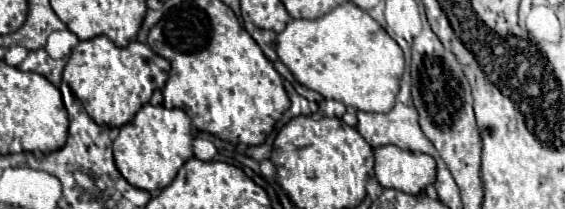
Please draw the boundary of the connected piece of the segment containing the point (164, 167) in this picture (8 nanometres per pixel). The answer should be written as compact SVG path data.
M144 105L132 123L120 127L120 135L114 141L114 161L118 171L122 173L122 177L144 191L154 191L154 189L164 189L166 185L170 185L170 181L176 177L178 169L194 155L192 153L192 125L190 125L190 117L182 111L182 109L166 109L164 105Z

